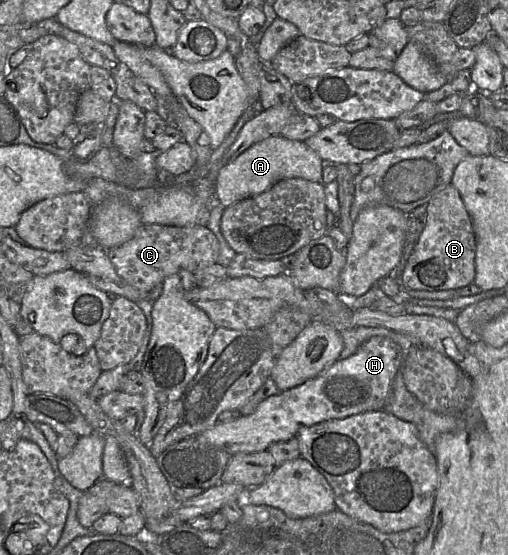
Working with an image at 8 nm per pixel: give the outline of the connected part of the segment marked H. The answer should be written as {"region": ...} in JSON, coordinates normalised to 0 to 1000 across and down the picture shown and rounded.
{"region":[[[734,605],[711,620],[695,640],[665,647],[624,679],[526,717],[496,746],[474,748],[449,762],[429,760],[388,786],[455,822],[526,811],[543,796],[583,787],[594,769],[752,739],[768,717],[778,677],[791,659],[793,640],[785,623],[768,609]]]}

